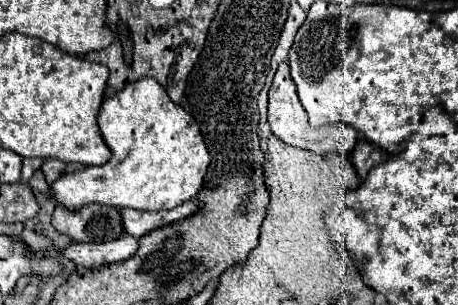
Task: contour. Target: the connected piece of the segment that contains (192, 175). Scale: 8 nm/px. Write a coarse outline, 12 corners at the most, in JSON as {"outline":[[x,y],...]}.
{"outline":[[155,79],[105,99],[111,159],[51,201],[163,211],[211,163],[197,121]]}

